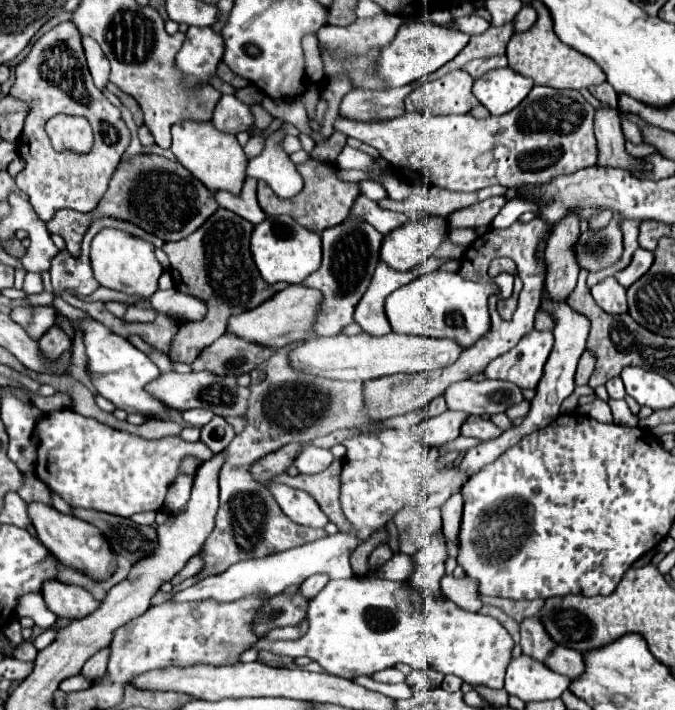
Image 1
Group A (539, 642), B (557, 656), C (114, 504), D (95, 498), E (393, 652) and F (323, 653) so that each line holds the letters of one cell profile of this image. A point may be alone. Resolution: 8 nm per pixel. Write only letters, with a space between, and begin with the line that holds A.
A
B
C D
E F

